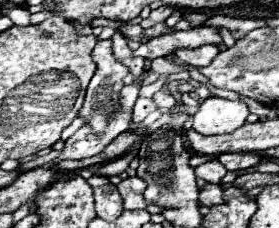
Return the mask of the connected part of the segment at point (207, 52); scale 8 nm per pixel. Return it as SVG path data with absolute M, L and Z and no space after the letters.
M203 45L199 49L179 49L179 51L175 51L175 55L181 61L185 61L189 65L195 65L195 67L209 65L215 59L217 53L219 53L219 47L217 45Z

